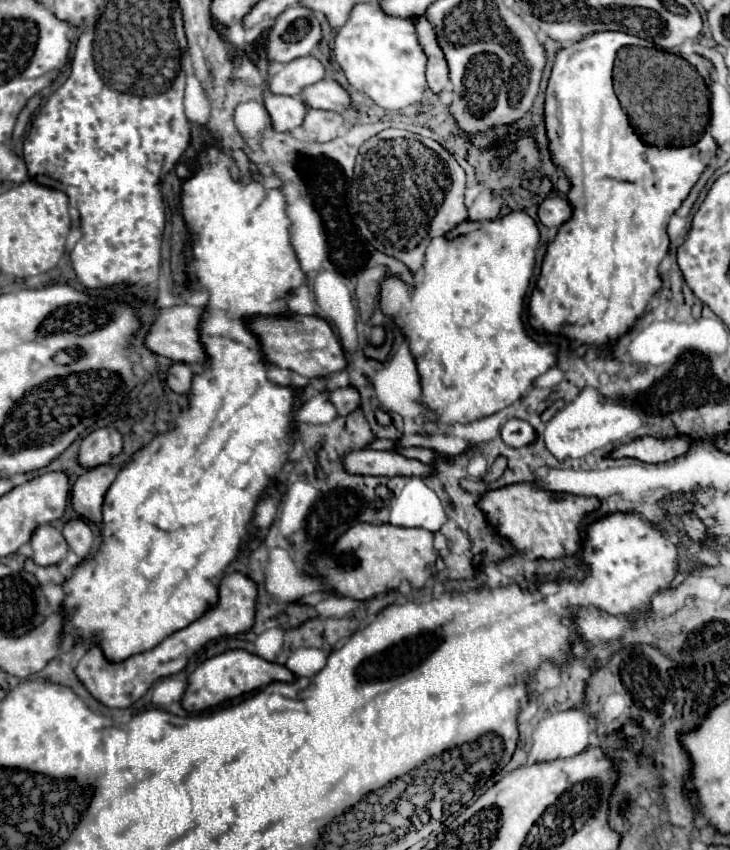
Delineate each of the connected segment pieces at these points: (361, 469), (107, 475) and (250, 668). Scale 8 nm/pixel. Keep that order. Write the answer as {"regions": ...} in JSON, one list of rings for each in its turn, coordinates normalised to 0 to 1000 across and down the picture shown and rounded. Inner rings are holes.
{"regions":[[[[518,529],[477,532],[468,539],[468,548],[474,555],[496,560],[584,560],[592,555],[586,546],[553,539],[551,534]]],[[[148,546],[134,548],[129,553],[118,553],[99,572],[96,591],[99,591],[99,598],[104,600],[104,605],[110,605],[112,609],[137,619],[142,581],[148,579],[159,558],[162,558],[162,551],[148,548]]],[[[310,765],[299,772],[279,776],[258,795],[258,809],[255,809],[247,828],[255,838],[277,838],[277,835],[293,833],[310,824],[318,824],[318,821],[326,821],[345,812],[353,812],[370,802],[400,802],[400,800],[403,800],[403,793],[386,781],[367,779],[337,765]]]]}

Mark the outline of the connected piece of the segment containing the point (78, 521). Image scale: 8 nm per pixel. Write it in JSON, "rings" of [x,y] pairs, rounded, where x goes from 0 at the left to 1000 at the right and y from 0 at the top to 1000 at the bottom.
{"rings":[[[101,609],[88,619],[88,633],[107,656],[121,656],[129,645],[129,628],[112,609]]]}

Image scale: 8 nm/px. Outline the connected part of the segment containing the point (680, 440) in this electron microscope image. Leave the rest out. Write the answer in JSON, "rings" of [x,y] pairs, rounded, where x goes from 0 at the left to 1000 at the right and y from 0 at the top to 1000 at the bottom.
{"rings":[[[882,513],[863,522],[847,525],[838,532],[838,539],[863,536],[863,539],[871,539],[871,541],[879,541],[888,546],[904,546],[904,544],[915,544],[915,541],[937,534],[945,522],[948,522],[948,518],[942,513],[929,513],[929,515],[915,515],[915,518]]]}

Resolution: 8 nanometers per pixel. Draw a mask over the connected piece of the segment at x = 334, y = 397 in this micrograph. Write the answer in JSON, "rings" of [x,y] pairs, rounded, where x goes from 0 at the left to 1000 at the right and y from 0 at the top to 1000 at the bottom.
{"rings":[[[474,454],[474,456],[463,456],[463,459],[455,459],[449,464],[449,471],[458,475],[463,489],[474,489],[479,485],[485,485],[493,475],[493,464],[490,459],[485,459],[482,454]]]}

